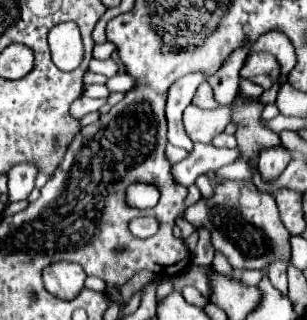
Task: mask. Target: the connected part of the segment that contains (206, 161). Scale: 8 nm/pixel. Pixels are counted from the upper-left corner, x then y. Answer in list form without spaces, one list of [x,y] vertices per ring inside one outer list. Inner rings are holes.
[[[194,143],[194,149],[188,157],[182,159],[172,167],[172,177],[180,181],[180,185],[190,187],[198,175],[208,171],[218,171],[220,167],[240,159],[240,149],[216,149],[214,145],[202,145]]]

